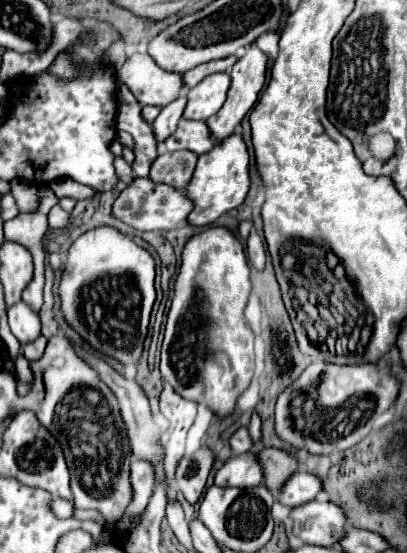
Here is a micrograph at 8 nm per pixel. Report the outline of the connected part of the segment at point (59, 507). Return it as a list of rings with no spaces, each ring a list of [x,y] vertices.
[[[56,497],[56,499],[52,501],[52,509],[54,509],[54,513],[56,513],[60,519],[72,517],[72,513],[74,513],[74,505],[72,505],[70,501],[60,499],[60,497]]]

